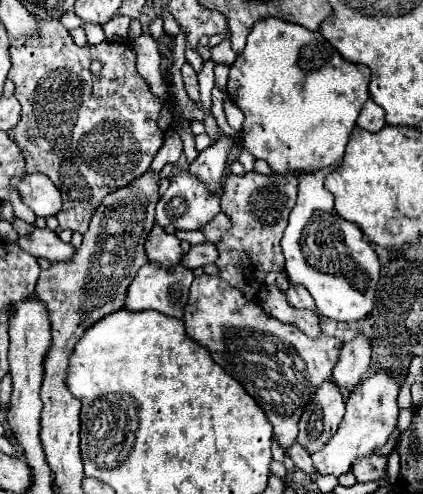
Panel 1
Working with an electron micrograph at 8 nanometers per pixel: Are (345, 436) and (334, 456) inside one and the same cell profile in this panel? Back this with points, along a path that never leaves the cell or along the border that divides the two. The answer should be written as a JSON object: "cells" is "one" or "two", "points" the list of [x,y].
{"cells":"one","points":[[344,446]]}

